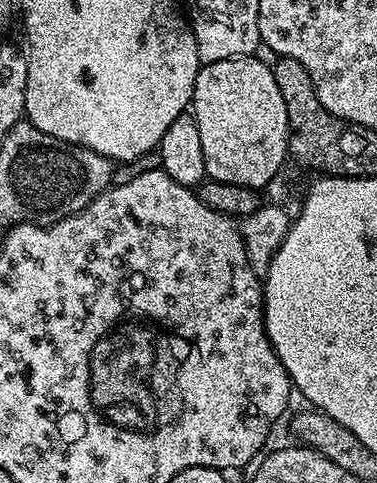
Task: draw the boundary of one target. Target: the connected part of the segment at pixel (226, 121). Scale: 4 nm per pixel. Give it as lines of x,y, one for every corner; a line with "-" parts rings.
250,55
247,57
232,57
231,59
216,61
210,65
202,64
201,68
197,70
197,78
195,79
193,99
191,102
191,115
199,127
199,143
203,147
205,175
210,182
213,180
218,181
218,183
221,185
242,185
242,187
245,189
259,189
259,191
261,191
266,188
266,185
270,179
272,179
272,177
279,172
281,167
286,164
287,158
290,156
287,103
279,91
279,86
275,83
275,75
273,74
272,68
270,68
268,64
264,65
259,58
260,56
257,55

